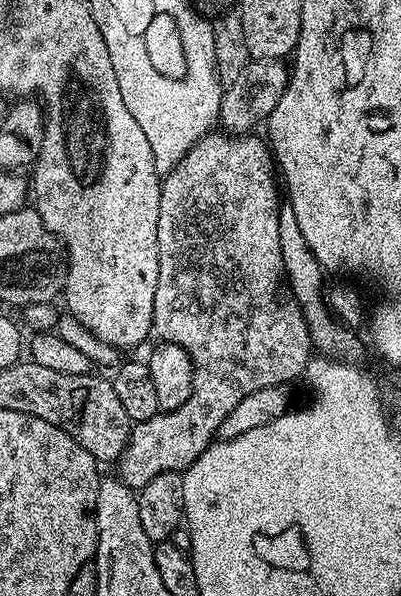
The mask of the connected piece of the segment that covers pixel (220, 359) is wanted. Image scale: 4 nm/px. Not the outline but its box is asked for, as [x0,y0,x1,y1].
[115,130,314,490]

